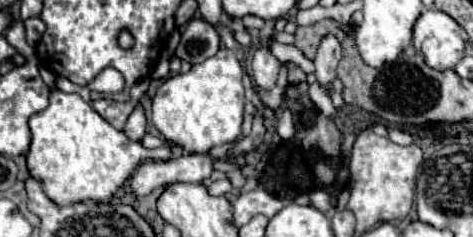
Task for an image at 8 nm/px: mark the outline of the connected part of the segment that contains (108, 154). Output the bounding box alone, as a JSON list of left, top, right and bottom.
[27,68,169,205]

